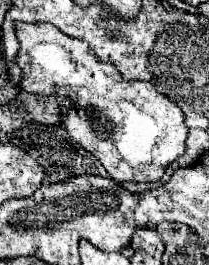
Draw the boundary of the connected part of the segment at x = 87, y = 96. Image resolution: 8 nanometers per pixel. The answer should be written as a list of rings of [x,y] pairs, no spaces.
[[[18,24],[18,42],[20,42],[20,50],[18,50],[18,66],[22,68],[22,80],[18,82],[18,92],[28,92],[28,94],[38,94],[38,96],[62,96],[62,98],[68,98],[68,100],[74,100],[74,108],[68,108],[64,114],[62,114],[62,122],[60,126],[66,130],[66,134],[70,138],[74,138],[82,148],[90,150],[100,162],[102,166],[106,168],[108,176],[116,182],[156,182],[162,178],[162,174],[166,172],[168,164],[172,164],[178,156],[184,154],[186,150],[186,134],[188,134],[188,126],[184,124],[184,114],[182,110],[178,108],[178,104],[174,104],[170,98],[166,98],[164,94],[160,94],[152,84],[146,84],[146,82],[126,82],[122,80],[122,76],[114,70],[114,66],[110,62],[100,62],[88,48],[88,44],[84,40],[78,40],[78,38],[70,38],[70,36],[64,36],[62,32],[58,32],[58,28],[54,28],[52,24]]]

